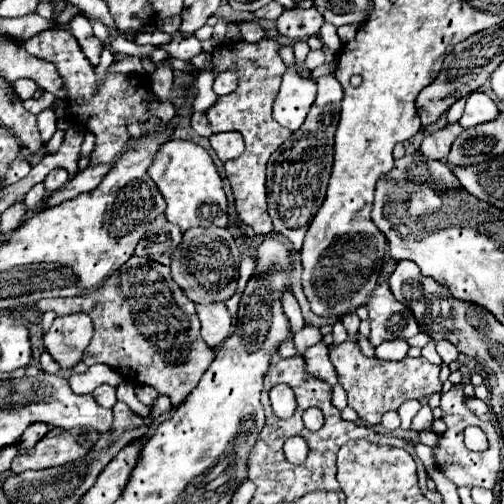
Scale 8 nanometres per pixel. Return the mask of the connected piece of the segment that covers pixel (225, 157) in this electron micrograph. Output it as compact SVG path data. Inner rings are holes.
M240 132L212 134L210 144L222 162L228 162L228 160L232 160L244 152L244 138L240 136Z

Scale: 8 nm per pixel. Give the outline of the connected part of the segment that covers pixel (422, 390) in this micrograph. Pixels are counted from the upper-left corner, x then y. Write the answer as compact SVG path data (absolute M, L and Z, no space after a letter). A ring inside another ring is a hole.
M352 312L342 316L342 324L348 330L348 340L338 344L338 346L328 346L330 352L330 362L336 368L338 382L348 394L348 406L356 410L356 414L370 426L380 424L382 414L390 410L398 410L402 402L438 394L442 392L442 382L438 378L440 366L430 364L426 358L410 358L406 356L400 362L388 362L388 360L378 360L378 358L366 358L362 356L358 344L354 342L354 336L358 332L360 318Z

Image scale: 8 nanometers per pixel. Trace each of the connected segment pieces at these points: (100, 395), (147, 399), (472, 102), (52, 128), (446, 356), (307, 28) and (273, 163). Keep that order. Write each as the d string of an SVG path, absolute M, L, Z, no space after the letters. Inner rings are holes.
M98 386L96 390L94 390L94 400L100 404L100 406L104 406L104 408L112 408L116 402L118 402L118 398L116 398L116 388L114 386Z
M138 386L138 388L136 388L136 396L138 396L138 400L140 400L142 404L148 404L148 406L152 406L154 400L158 398L156 390L154 390L154 388L148 388L148 386Z
M472 92L468 96L468 102L466 102L466 108L464 108L464 114L460 118L460 126L462 128L472 128L480 122L488 122L488 120L494 120L496 116L500 114L500 110L496 108L496 104L482 92Z
M53 109L44 110L36 117L41 137L43 141L47 143L57 130L57 117L55 116Z
M442 340L442 342L438 342L436 344L436 350L438 350L438 354L440 354L440 358L446 362L446 364L450 364L450 362L454 362L458 356L460 356L460 352L458 352L458 348L452 344L452 342L446 342L446 340Z
M316 8L284 10L276 20L278 34L294 40L304 40L312 34L318 34L322 24L324 24L324 18L320 16L320 12L316 12Z
M322 76L316 80L318 96L306 116L306 122L296 130L268 160L268 214L274 222L274 230L292 242L294 270L300 270L300 248L304 234L326 198L326 186L332 170L334 132L340 120L342 86L336 76Z

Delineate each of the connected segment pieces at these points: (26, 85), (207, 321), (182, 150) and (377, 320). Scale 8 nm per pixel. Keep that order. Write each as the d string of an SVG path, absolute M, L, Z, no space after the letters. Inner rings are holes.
M18 80L14 84L14 88L16 88L16 94L20 96L20 100L28 100L36 92L36 84L32 80Z
M224 302L216 304L196 304L198 318L202 322L202 338L208 346L220 346L232 330L232 318Z
M172 140L162 146L154 164L148 170L150 178L156 182L158 190L166 200L166 218L184 230L190 226L230 226L228 198L224 194L222 178L210 158L210 154L188 140Z
M380 284L366 302L368 320L370 320L370 334L368 340L372 346L380 346L386 340L408 340L420 332L414 314L400 304L388 284Z

